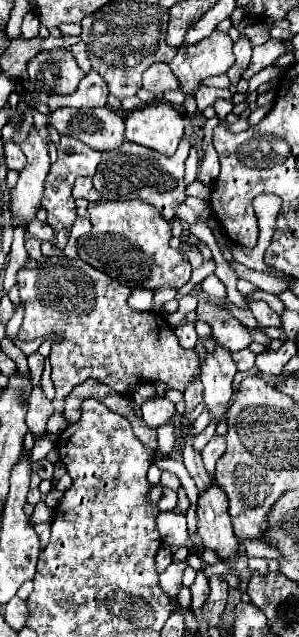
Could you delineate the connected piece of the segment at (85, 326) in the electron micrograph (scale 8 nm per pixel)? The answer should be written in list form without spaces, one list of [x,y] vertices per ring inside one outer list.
[[[50,257],[36,269],[18,271],[20,299],[24,303],[24,321],[18,333],[20,341],[34,341],[50,333],[62,333],[62,343],[52,343],[52,383],[56,397],[52,401],[56,413],[64,411],[64,401],[72,387],[86,379],[96,379],[118,393],[132,393],[136,385],[162,381],[170,389],[186,391],[198,373],[198,353],[178,345],[176,335],[166,319],[128,307],[130,287],[120,285],[106,273],[90,267],[82,259]]]

